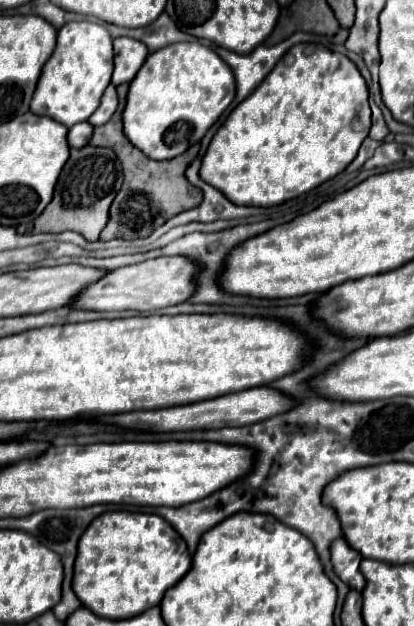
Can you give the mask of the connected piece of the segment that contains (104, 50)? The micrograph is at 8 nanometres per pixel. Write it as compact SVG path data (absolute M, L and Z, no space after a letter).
M69 22L57 30L57 46L41 70L29 110L37 116L49 116L67 128L85 122L99 106L101 94L111 82L111 72L113 40L109 32L95 22Z

